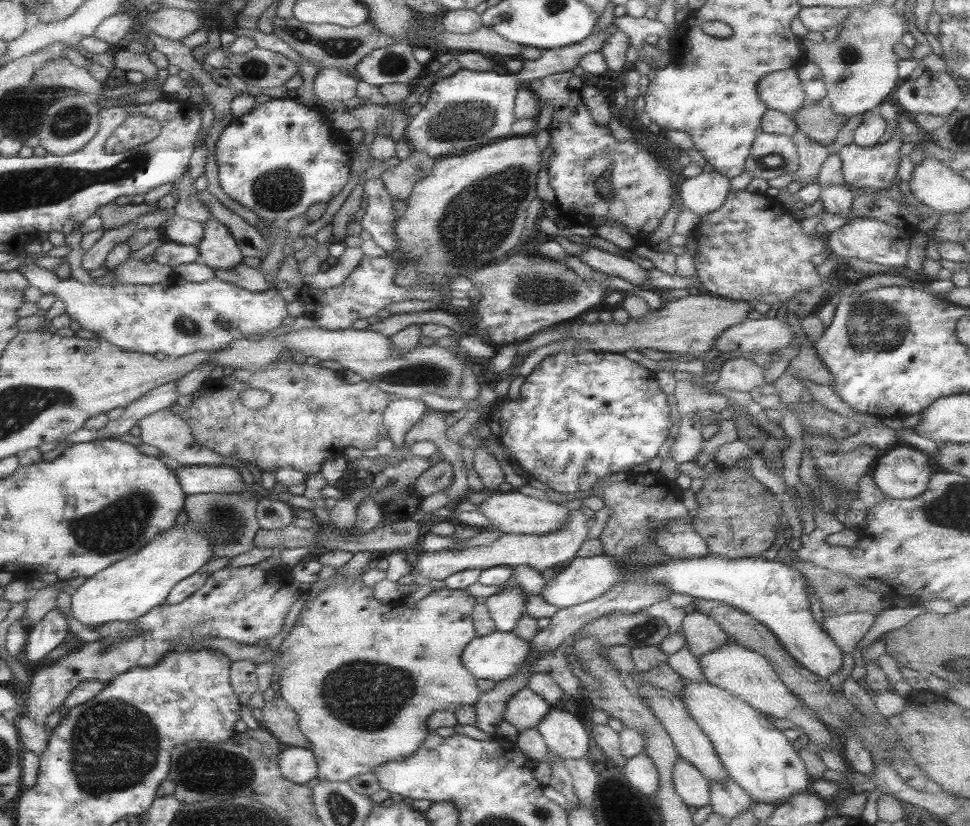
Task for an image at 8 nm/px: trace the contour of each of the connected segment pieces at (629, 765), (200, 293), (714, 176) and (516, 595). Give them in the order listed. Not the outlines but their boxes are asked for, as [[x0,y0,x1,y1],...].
[[622,752,659,796],[18,262,288,357],[680,170,731,216],[485,576,526,632]]

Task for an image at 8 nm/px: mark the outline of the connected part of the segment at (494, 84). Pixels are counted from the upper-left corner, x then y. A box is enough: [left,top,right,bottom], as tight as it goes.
[406,23,617,160]

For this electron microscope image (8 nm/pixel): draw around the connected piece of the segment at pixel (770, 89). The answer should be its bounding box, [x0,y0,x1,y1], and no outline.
[759,69,805,117]

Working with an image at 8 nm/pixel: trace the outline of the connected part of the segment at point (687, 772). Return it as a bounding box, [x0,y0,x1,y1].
[673,758,709,809]

